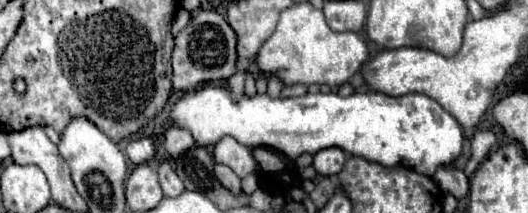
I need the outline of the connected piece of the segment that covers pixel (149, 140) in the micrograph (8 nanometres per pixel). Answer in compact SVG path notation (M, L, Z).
M144 135L144 137L136 139L136 141L130 141L128 147L126 147L128 159L132 163L136 163L136 165L144 163L146 159L150 159L154 155L154 149L156 149L156 145L158 145L160 139L162 137L156 137L156 135Z

